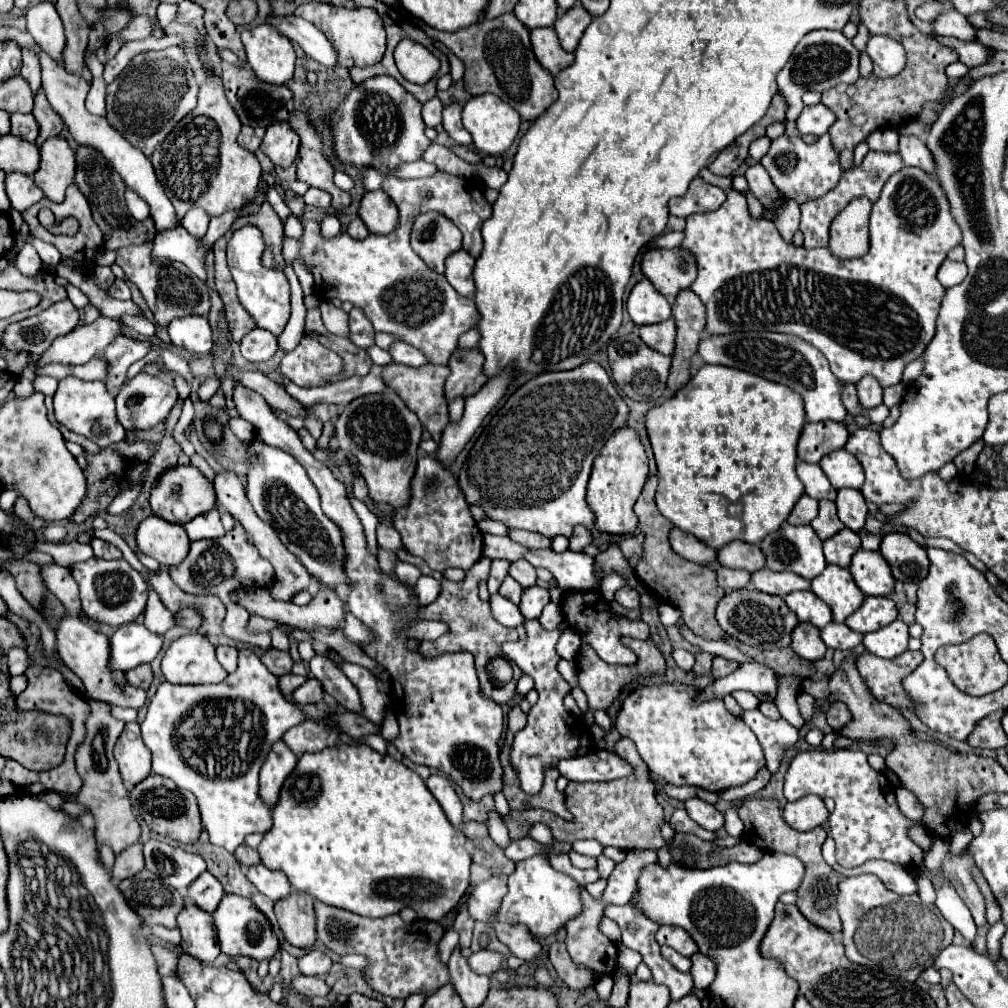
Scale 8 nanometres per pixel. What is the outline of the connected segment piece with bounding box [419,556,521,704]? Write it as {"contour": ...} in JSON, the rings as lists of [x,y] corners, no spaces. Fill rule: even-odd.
{"contour":[[[483,556],[465,574],[465,578],[461,582],[449,582],[439,572],[433,572],[429,566],[425,568],[427,576],[433,576],[433,578],[443,582],[443,588],[441,588],[439,598],[433,604],[423,606],[421,616],[429,618],[429,620],[445,622],[449,626],[449,632],[445,636],[437,638],[435,642],[421,642],[419,650],[425,658],[433,658],[433,656],[439,656],[439,654],[455,654],[455,652],[461,652],[461,650],[471,652],[475,656],[475,668],[477,668],[479,684],[481,684],[481,694],[489,700],[495,700],[497,704],[503,704],[503,702],[509,702],[515,696],[515,684],[521,676],[521,670],[513,662],[503,660],[503,656],[499,654],[499,646],[507,640],[517,640],[517,630],[497,624],[491,616],[489,602],[481,600],[479,594],[477,594],[479,580],[485,580],[489,576],[489,566],[491,566],[491,560]],[[505,670],[511,670],[511,672],[505,672]]]}

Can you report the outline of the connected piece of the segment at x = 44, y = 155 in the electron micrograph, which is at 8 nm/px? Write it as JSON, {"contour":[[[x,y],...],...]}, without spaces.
{"contour":[[[53,136],[41,144],[41,166],[33,180],[43,190],[43,194],[61,202],[65,198],[67,186],[75,178],[75,150],[63,136]]]}

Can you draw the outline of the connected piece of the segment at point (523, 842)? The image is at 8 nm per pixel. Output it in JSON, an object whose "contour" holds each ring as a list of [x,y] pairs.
{"contour":[[[521,838],[521,840],[511,840],[509,846],[505,848],[505,854],[507,858],[513,860],[515,863],[525,860],[531,856],[531,854],[541,854],[543,852],[543,846],[533,842],[531,838]]]}

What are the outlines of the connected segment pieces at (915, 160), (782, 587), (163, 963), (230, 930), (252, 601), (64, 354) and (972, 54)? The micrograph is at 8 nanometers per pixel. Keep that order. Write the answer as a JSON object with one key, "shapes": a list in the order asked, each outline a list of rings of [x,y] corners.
{"shapes":[[[[899,138],[899,154],[905,166],[919,166],[927,174],[933,174],[933,156],[919,138]]],[[[763,568],[751,574],[751,586],[767,594],[787,596],[795,590],[809,590],[811,582],[793,572],[773,572],[769,568]]],[[[153,944],[151,946],[151,952],[155,954],[155,960],[157,960],[157,970],[161,976],[171,976],[175,974],[175,966],[177,966],[177,954],[173,952],[167,952],[163,950],[161,946]]],[[[225,894],[217,910],[213,912],[213,922],[217,928],[217,938],[219,946],[227,956],[249,956],[255,958],[257,962],[261,960],[271,960],[279,952],[279,940],[271,930],[269,920],[261,910],[255,908],[255,904],[249,898],[243,896],[233,896]]],[[[317,580],[317,586],[319,586],[317,594],[313,594],[313,598],[311,598],[311,602],[307,606],[298,606],[290,601],[274,600],[267,588],[249,588],[249,590],[245,588],[245,590],[239,590],[237,596],[239,596],[239,604],[243,608],[247,608],[249,612],[255,612],[255,614],[259,614],[263,618],[275,620],[277,624],[287,624],[287,626],[293,626],[293,628],[299,628],[299,630],[307,630],[307,632],[323,630],[323,628],[333,632],[333,630],[343,628],[345,614],[347,614],[347,604],[337,596],[335,588],[319,584],[319,580]]],[[[99,316],[91,324],[77,326],[73,332],[55,338],[51,348],[39,354],[33,368],[39,372],[47,364],[87,364],[93,356],[101,354],[117,334],[121,334],[121,322]]],[[[933,34],[933,36],[939,44],[953,48],[959,56],[959,62],[963,62],[967,68],[975,68],[987,62],[987,46],[979,42],[963,42],[953,36],[939,36],[939,34]]]]}

